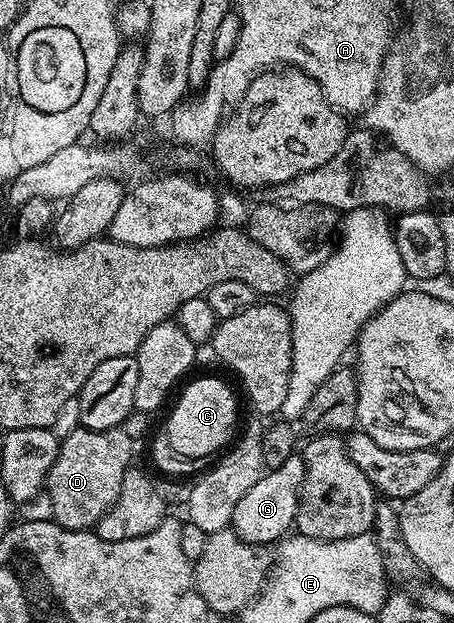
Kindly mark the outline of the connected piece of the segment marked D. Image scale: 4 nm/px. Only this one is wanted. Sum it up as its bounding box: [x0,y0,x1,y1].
[46,425,134,531]

